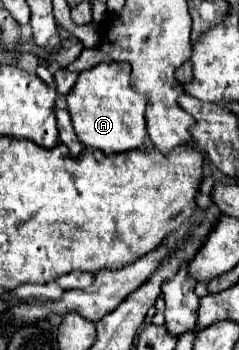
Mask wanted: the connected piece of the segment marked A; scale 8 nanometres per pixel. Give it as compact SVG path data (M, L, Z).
M102 62L80 72L74 88L68 94L68 110L74 130L84 146L98 148L104 154L128 152L144 148L146 140L146 94L134 90L128 62Z

